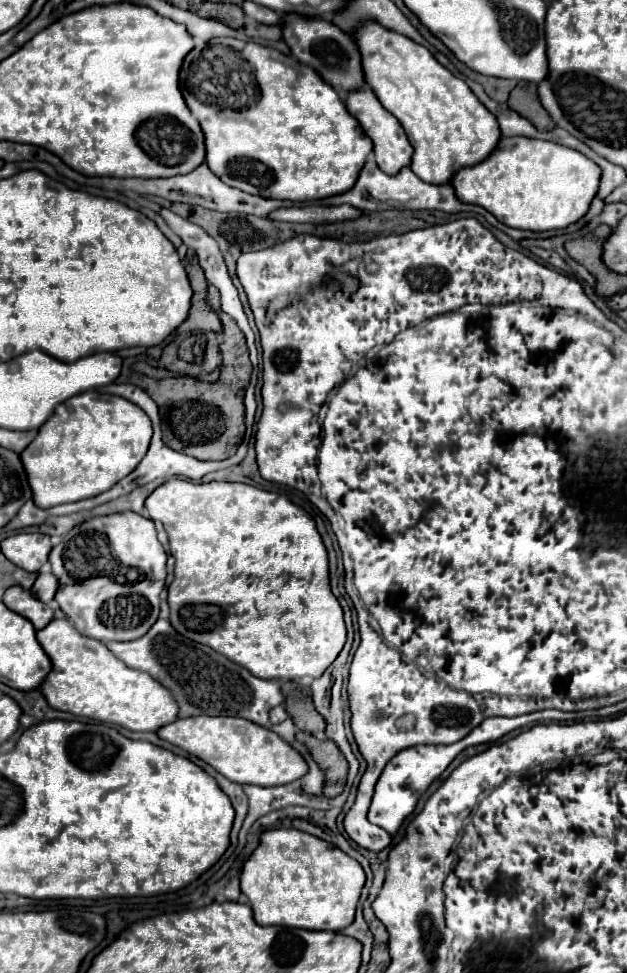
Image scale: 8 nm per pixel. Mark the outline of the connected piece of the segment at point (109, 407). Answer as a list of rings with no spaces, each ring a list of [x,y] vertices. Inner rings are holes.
[[[91,390],[58,404],[51,410],[51,418],[39,428],[37,438],[27,446],[27,450],[21,452],[21,460],[29,474],[29,486],[33,490],[35,504],[39,508],[51,508],[65,502],[77,502],[89,496],[97,496],[113,488],[119,480],[131,474],[135,466],[139,466],[139,462],[147,454],[151,436],[153,428],[147,414],[121,396]]]

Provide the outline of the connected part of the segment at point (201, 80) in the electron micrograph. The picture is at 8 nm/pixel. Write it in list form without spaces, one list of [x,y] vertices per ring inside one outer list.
[[[213,38],[203,50],[197,48],[189,52],[181,68],[181,92],[191,114],[205,132],[207,164],[211,172],[227,186],[247,194],[291,202],[321,200],[305,196],[329,198],[343,194],[355,184],[359,170],[373,152],[371,138],[367,138],[359,122],[349,114],[339,94],[327,86],[311,66],[297,64],[293,56],[253,42]]]

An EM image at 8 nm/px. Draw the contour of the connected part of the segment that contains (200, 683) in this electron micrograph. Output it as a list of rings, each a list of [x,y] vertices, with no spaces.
[[[157,620],[153,628],[139,640],[109,642],[107,648],[111,648],[111,652],[129,668],[143,670],[159,680],[163,686],[167,686],[179,704],[179,718],[199,714],[239,716],[251,718],[251,722],[265,726],[269,722],[269,710],[285,702],[277,680],[257,678],[249,674],[249,670],[227,660],[209,646],[183,638],[169,624],[169,620]]]

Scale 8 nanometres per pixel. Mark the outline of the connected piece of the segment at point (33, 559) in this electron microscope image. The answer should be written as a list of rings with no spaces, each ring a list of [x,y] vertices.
[[[13,534],[1,542],[1,552],[7,560],[15,562],[15,566],[37,572],[45,562],[53,548],[53,542],[47,534]]]

